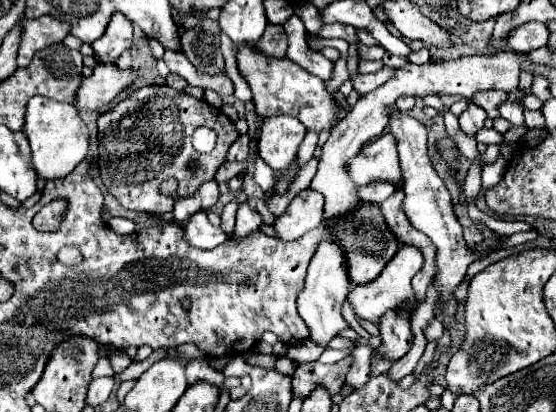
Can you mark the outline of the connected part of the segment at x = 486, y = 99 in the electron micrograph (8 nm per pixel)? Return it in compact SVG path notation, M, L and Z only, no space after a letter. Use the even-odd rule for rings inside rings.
M495 89L477 93L477 95L473 97L475 105L479 105L481 109L485 109L485 113L487 113L491 119L501 117L501 115L499 115L499 105L501 105L505 99L507 99L507 93L503 93L503 91L495 91Z

